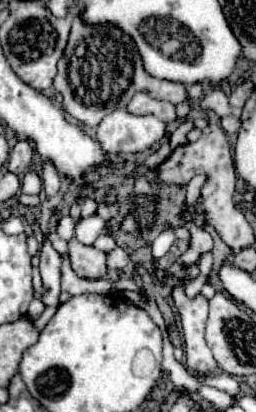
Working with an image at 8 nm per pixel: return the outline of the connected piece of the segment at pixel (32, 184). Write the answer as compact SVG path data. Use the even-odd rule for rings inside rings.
M34 170L26 172L26 176L22 178L22 192L24 194L40 194L42 190L42 182L38 178L38 174Z

